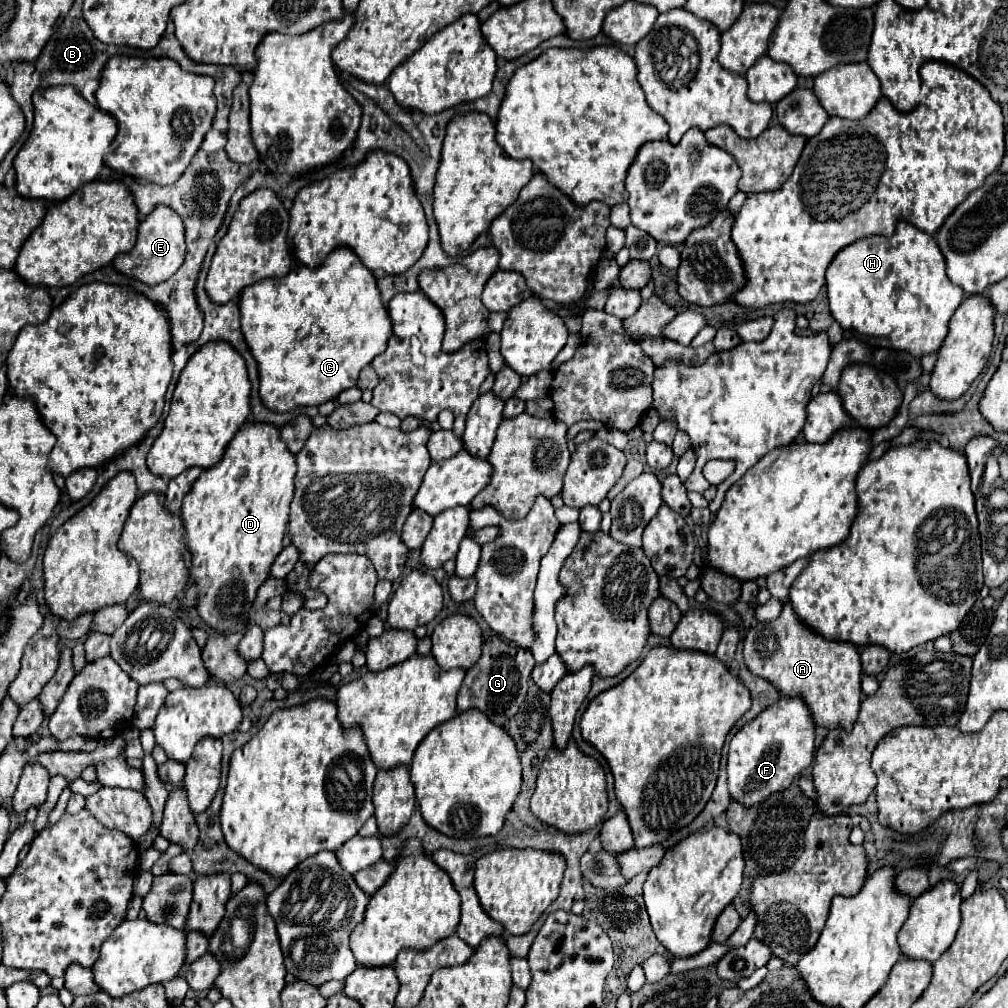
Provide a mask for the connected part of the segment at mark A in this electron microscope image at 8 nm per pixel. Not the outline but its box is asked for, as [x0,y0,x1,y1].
[743,603,861,731]

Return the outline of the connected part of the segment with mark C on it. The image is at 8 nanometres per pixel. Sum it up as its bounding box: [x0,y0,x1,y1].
[239,249,391,413]

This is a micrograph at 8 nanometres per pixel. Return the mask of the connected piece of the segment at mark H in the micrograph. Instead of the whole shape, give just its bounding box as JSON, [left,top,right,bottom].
[827,221,963,359]

